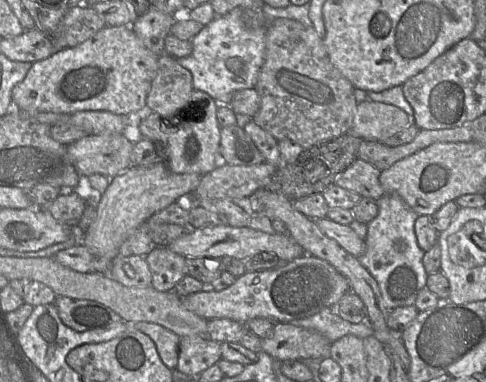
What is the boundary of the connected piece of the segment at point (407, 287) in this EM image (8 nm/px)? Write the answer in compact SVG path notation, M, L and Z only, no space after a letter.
M385 193L377 204L378 214L367 224L365 252L358 259L378 283L388 310L413 306L420 290L426 287L428 276L422 263L425 252L419 247L414 232L419 215L396 194Z

